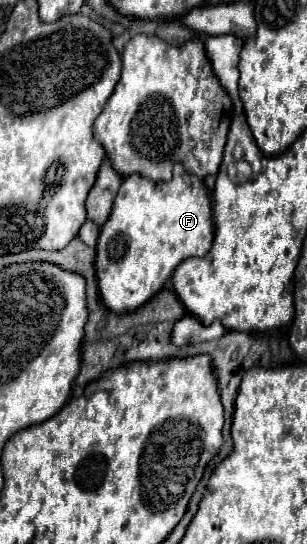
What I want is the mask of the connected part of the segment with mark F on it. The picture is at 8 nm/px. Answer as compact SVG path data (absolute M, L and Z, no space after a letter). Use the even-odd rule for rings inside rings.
M175 172L169 182L155 184L143 176L123 180L109 220L97 238L97 288L101 302L117 314L133 312L151 300L171 272L191 256L205 256L213 240L211 202L201 178Z

